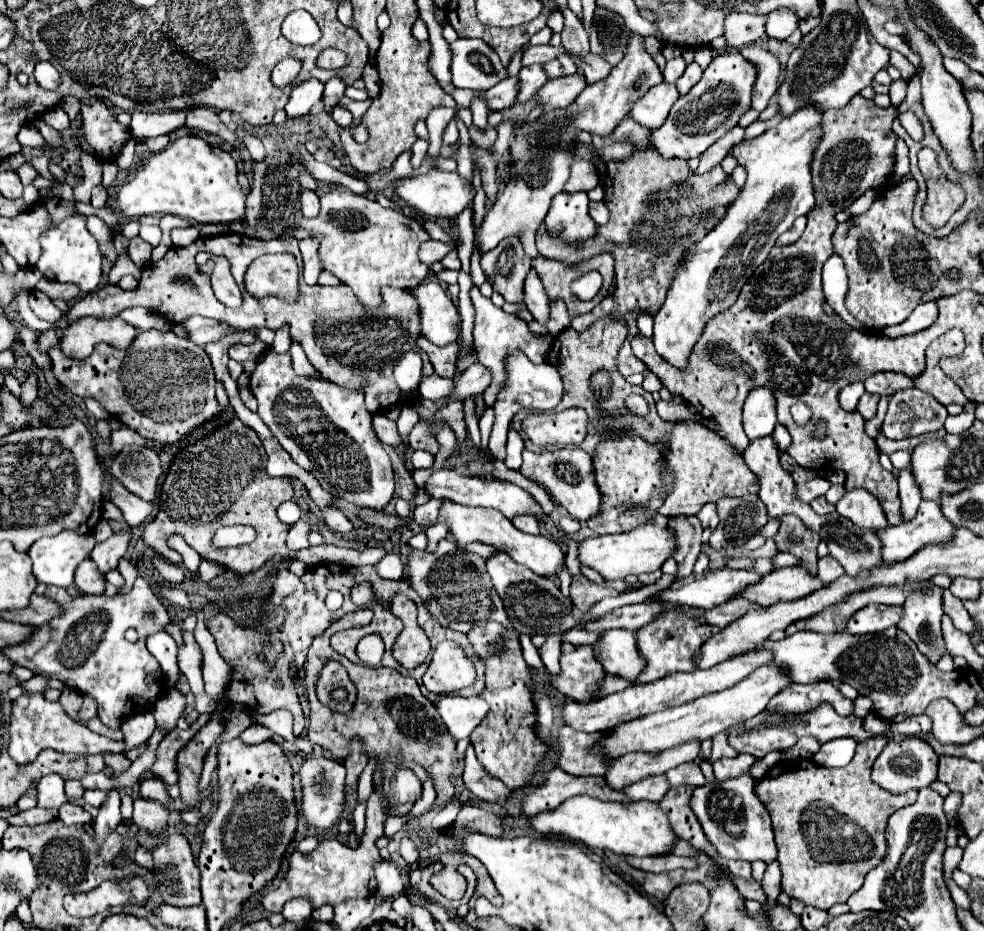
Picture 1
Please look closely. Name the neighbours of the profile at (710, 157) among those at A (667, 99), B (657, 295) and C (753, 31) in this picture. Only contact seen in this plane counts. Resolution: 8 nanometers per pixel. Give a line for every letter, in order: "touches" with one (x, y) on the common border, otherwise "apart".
A: apart
B: touches (712, 168)
C: apart

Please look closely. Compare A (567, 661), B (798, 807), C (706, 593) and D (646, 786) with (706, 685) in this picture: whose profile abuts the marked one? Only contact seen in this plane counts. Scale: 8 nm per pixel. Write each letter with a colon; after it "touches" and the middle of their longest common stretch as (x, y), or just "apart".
A: touches (576, 701)
B: apart
C: apart
D: apart

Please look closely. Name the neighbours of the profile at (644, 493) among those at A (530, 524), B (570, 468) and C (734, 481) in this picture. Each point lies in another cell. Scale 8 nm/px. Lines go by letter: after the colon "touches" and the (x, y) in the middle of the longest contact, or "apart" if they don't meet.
A: apart
B: touches (597, 488)
C: touches (669, 476)

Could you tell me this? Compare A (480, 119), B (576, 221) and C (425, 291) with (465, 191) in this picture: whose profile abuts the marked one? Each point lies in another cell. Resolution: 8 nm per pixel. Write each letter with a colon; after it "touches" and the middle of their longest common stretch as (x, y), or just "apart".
A: apart
B: apart
C: apart

